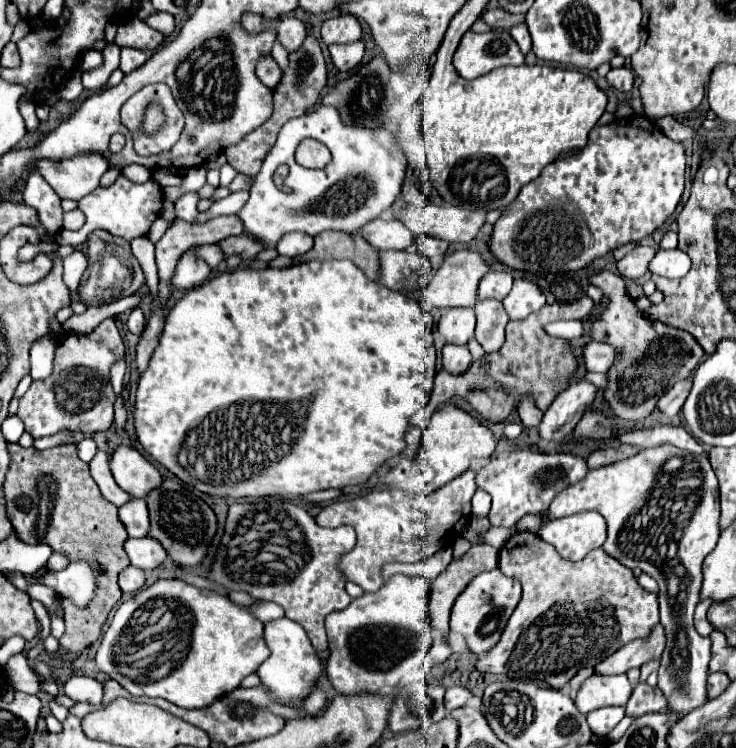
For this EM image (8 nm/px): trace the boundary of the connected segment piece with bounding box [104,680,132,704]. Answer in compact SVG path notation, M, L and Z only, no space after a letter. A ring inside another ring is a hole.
M106 680L104 682L104 704L108 704L116 696L126 696L132 700L132 696L124 688L120 688L120 684L116 684L116 680Z

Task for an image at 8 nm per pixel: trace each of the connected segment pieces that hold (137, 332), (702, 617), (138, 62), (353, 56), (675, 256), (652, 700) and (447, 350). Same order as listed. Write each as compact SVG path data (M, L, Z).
M134 308L132 314L128 316L128 322L126 322L128 330L134 334L134 336L142 336L144 328L146 328L146 320L144 320L144 314L140 308Z
M704 600L704 602L700 602L700 604L696 606L696 614L694 614L694 628L696 628L696 632L698 632L698 634L702 634L702 636L710 636L710 632L714 630L714 628L712 628L712 624L708 622L708 618L706 618L706 612L708 612L710 604L712 604L712 600Z
M122 48L122 58L120 58L120 68L124 74L140 68L154 52L140 52L140 50L132 50L132 48Z
M362 40L350 42L350 44L330 44L328 50L332 54L332 62L342 72L354 68L362 60L362 56L364 56L364 44L362 44Z
M674 248L674 250L658 250L656 256L650 262L650 272L664 276L664 278L682 278L690 270L690 258L686 252Z
M638 684L632 690L632 696L630 696L628 704L626 704L626 714L638 718L642 714L648 714L652 710L652 704L662 704L662 708L666 706L662 692L658 688L652 690L652 686L648 686L648 684Z
M446 344L442 350L442 368L444 372L450 374L462 374L468 364L472 362L472 356L466 346L456 346L456 344Z

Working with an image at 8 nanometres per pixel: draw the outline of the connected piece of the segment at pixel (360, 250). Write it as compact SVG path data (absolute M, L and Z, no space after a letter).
M326 230L318 236L314 236L314 248L298 258L294 258L294 264L310 262L310 260L352 260L368 278L378 278L378 250L372 248L368 242L362 240L362 236Z

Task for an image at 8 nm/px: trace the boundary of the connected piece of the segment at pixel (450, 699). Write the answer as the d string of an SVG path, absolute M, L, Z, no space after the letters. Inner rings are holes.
M452 686L452 688L446 688L446 696L444 696L444 706L446 710L454 710L454 708L460 708L464 706L468 700L470 700L470 692L466 688L460 688L460 686Z

